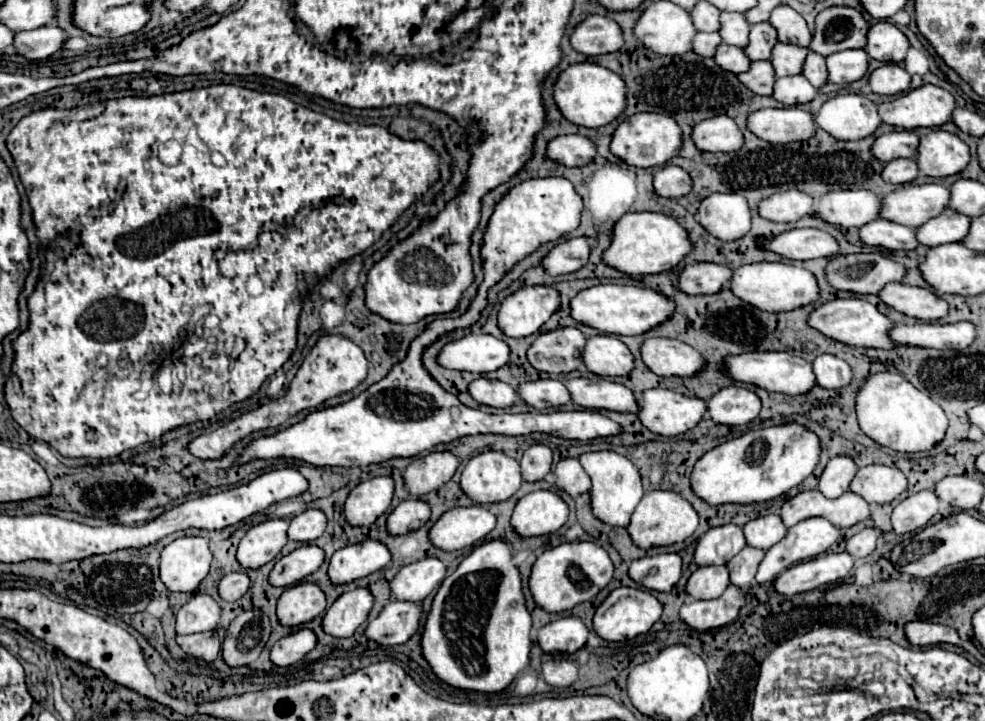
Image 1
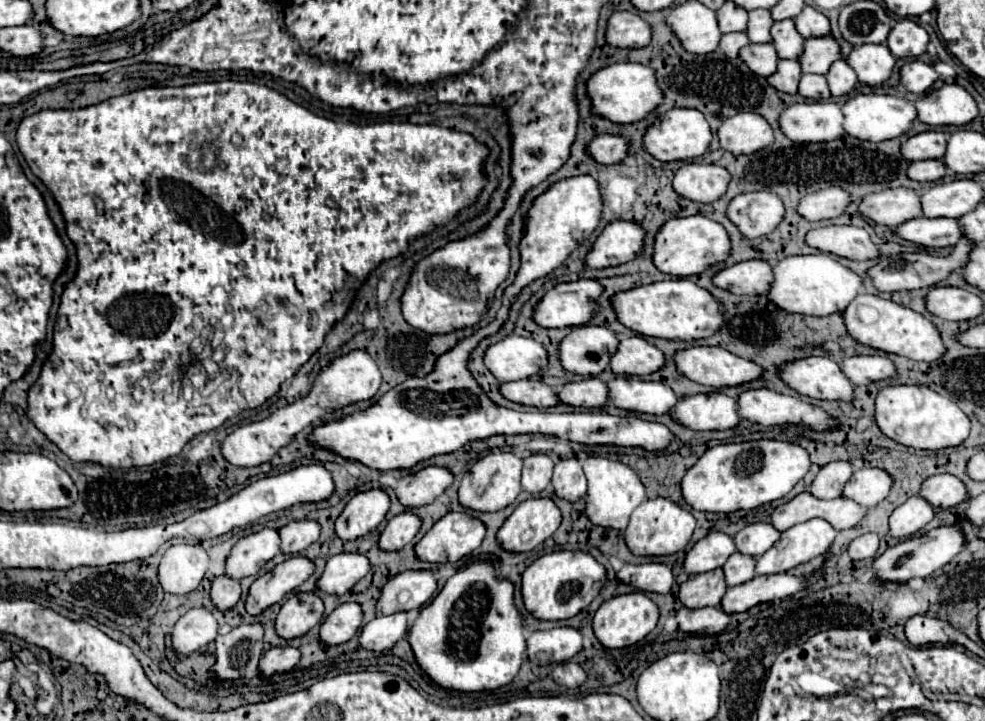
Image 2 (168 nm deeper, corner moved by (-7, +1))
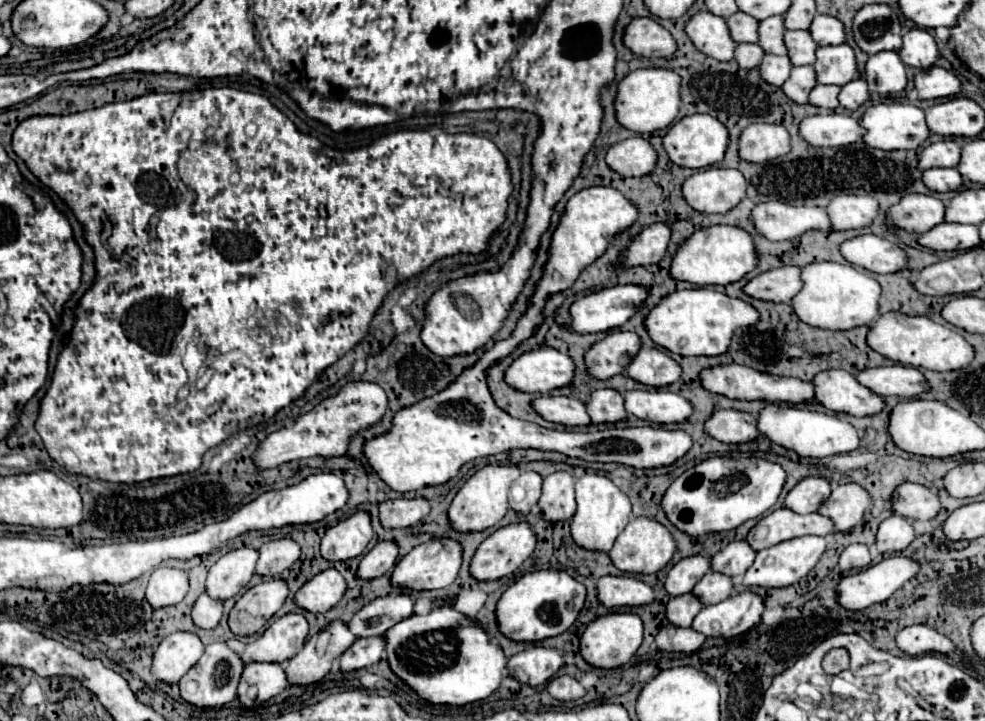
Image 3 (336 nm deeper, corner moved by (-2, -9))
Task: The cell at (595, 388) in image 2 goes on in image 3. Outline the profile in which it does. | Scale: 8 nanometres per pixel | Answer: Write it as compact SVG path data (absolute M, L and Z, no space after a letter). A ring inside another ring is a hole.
M598 389L586 403L594 423L618 423L628 417L624 407L624 397L614 389Z

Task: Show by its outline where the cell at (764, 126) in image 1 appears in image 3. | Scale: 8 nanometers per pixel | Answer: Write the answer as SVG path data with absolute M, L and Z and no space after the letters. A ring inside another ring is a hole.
M814 115L800 123L800 133L808 143L816 147L850 145L864 137L866 129L858 119L848 115Z

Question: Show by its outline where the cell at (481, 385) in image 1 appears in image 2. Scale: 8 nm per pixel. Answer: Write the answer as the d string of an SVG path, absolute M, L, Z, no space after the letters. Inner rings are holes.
M521 379L521 381L499 383L499 393L505 399L509 399L513 403L521 403L521 405L531 405L531 407L557 405L557 397L551 391L551 387L547 387L545 383L541 383L537 379Z

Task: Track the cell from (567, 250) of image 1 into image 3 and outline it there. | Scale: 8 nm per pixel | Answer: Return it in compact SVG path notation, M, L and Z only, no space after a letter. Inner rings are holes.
M666 223L648 225L626 247L622 265L624 267L636 267L636 265L656 265L656 263L660 263L666 249L668 249L670 237L672 237L672 229Z

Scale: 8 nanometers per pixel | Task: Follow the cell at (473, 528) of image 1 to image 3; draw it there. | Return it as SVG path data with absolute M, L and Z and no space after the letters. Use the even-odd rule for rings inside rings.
M432 539L424 545L414 547L406 557L398 561L394 567L394 573L390 577L390 583L394 587L404 587L410 591L430 591L430 589L442 589L454 583L458 569L462 563L462 547L458 541L452 539Z

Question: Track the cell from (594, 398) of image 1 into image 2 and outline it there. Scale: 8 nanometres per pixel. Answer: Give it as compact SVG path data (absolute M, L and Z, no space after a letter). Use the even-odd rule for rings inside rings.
M615 377L605 385L607 385L607 397L615 407L635 413L663 415L669 413L669 409L677 401L677 395L663 383Z

